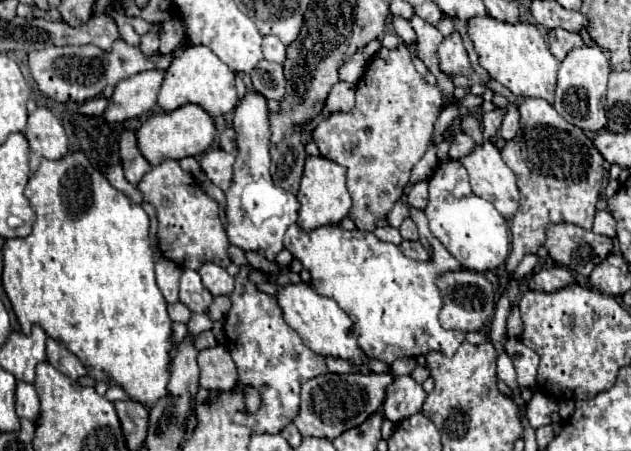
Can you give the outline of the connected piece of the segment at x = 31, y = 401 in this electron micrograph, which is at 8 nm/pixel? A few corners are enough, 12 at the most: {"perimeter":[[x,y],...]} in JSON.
{"perimeter":[[16,383],[16,413],[36,421],[40,411],[34,385]]}

